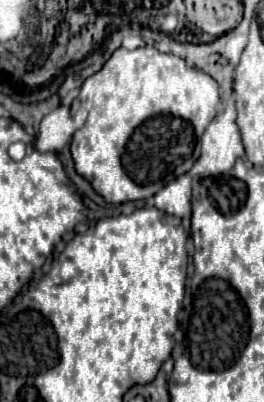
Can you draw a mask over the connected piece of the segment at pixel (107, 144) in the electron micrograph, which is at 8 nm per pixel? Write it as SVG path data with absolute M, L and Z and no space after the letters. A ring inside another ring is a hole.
M117 48L105 66L83 82L79 100L71 107L72 116L79 108L89 112L83 128L73 134L70 143L75 170L89 180L95 192L109 204L147 200L165 184L191 170L201 154L201 136L217 114L217 104L219 84L209 74L187 68L181 58L163 54L157 48Z

